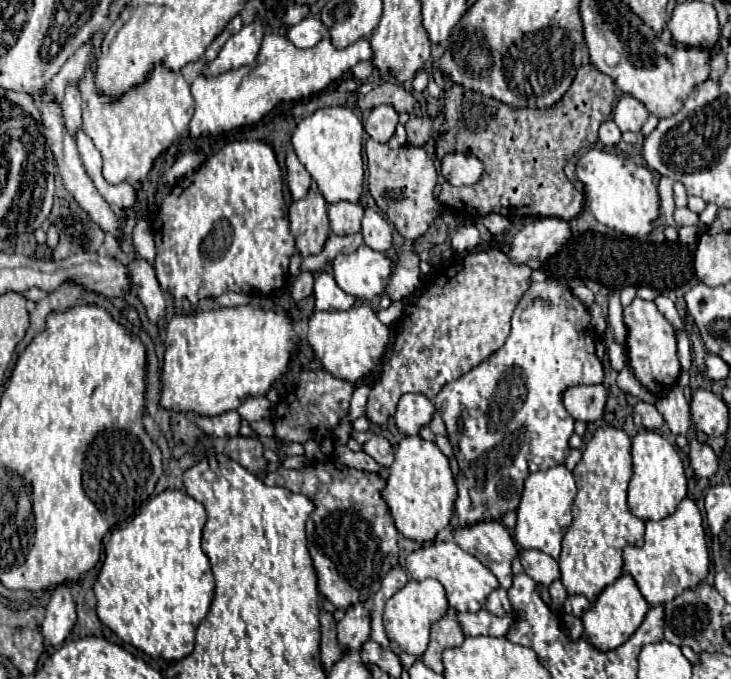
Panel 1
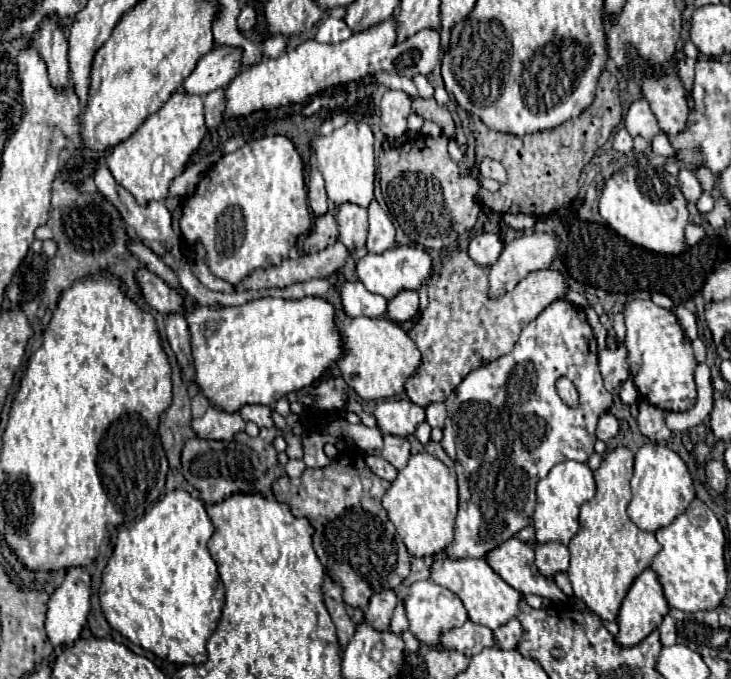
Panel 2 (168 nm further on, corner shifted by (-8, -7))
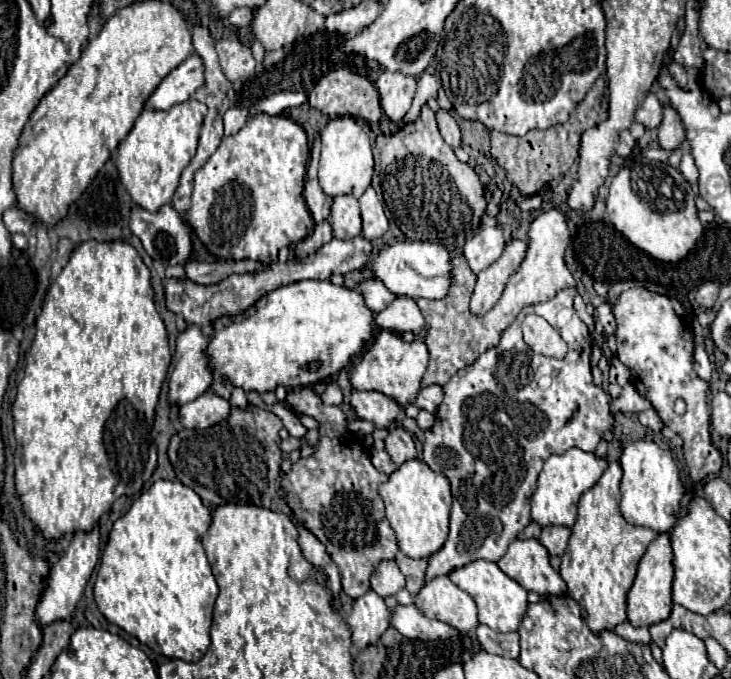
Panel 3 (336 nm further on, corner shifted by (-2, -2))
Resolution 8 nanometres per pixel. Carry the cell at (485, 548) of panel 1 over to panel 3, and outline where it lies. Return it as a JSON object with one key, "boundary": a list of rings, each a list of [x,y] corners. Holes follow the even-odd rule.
{"boundary":[[[514,539],[496,565],[526,591],[542,597],[566,593],[566,583],[550,567],[548,553],[536,539]]]}

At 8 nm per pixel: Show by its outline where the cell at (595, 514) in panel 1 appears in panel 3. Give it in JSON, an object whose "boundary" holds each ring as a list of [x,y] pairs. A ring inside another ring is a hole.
{"boundary":[[[608,461],[598,483],[580,497],[578,519],[560,565],[560,577],[566,581],[568,593],[586,611],[586,623],[594,633],[614,629],[626,621],[626,593],[634,581],[638,561],[658,537],[658,533],[648,527],[636,527],[624,521],[620,513],[620,479],[620,463]]]}

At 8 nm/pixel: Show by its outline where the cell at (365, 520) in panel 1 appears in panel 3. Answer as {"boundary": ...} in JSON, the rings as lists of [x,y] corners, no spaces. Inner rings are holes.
{"boundary":[[[310,387],[290,391],[286,405],[298,415],[312,415],[320,421],[322,437],[314,455],[300,459],[290,473],[282,475],[284,501],[292,509],[292,517],[326,547],[338,565],[344,593],[358,599],[370,589],[372,571],[382,561],[394,561],[398,553],[396,535],[384,517],[384,503],[378,495],[378,485],[388,477],[374,469],[360,441],[346,431],[346,415],[340,407],[324,405]]]}

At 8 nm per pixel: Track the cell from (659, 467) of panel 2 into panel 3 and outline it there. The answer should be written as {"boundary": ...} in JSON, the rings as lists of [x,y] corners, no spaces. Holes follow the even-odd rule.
{"boundary":[[[634,441],[624,449],[620,465],[624,471],[620,483],[620,511],[624,519],[630,525],[642,525],[654,529],[656,533],[666,533],[666,529],[670,529],[670,525],[678,519],[680,501],[684,497],[684,487],[672,455],[660,449],[654,441]]]}

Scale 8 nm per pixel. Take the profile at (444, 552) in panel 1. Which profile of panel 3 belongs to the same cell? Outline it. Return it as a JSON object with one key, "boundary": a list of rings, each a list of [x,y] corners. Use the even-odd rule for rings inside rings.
{"boundary":[[[478,559],[468,565],[462,565],[458,569],[452,569],[448,573],[448,579],[474,599],[474,603],[478,607],[478,623],[484,623],[498,631],[516,631],[518,629],[518,625],[522,621],[522,613],[526,611],[526,605],[528,605],[528,601],[526,601],[528,591],[524,587],[520,587],[514,579],[510,579],[506,573],[502,573],[496,563]]]}

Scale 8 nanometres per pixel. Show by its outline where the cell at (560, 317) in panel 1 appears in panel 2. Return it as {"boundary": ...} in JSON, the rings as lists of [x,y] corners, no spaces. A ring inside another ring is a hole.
{"boundary":[[[556,300],[554,304],[550,304],[548,308],[544,308],[540,312],[538,318],[534,318],[530,324],[524,326],[514,350],[486,366],[480,366],[476,370],[472,370],[462,382],[460,386],[446,398],[446,408],[448,408],[448,420],[446,420],[446,426],[444,426],[444,438],[442,438],[442,448],[446,450],[446,454],[462,466],[462,470],[458,470],[456,466],[456,476],[458,476],[458,488],[460,488],[460,502],[458,502],[458,516],[456,516],[456,526],[454,526],[454,542],[448,546],[448,556],[450,558],[486,558],[486,554],[490,550],[494,550],[496,546],[504,544],[508,538],[516,536],[522,528],[530,526],[532,524],[532,514],[534,514],[534,504],[536,504],[536,484],[540,478],[544,478],[550,468],[558,462],[564,462],[564,460],[576,460],[576,462],[586,462],[592,454],[594,454],[594,442],[596,442],[596,424],[598,424],[598,418],[600,414],[608,412],[612,406],[612,394],[604,388],[602,384],[602,376],[600,376],[600,370],[598,367],[598,346],[594,334],[592,334],[592,328],[586,320],[586,314],[580,306],[572,304],[572,302],[566,302],[566,300]],[[560,376],[568,376],[572,380],[572,384],[576,386],[578,390],[578,406],[568,406],[560,400],[558,392],[556,392],[556,380]]]}

